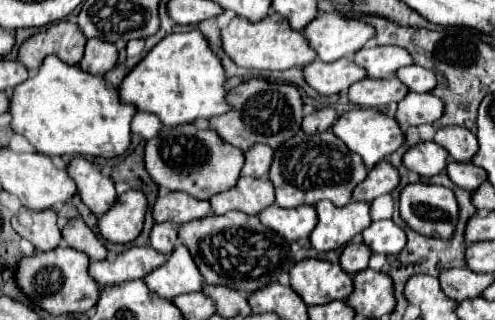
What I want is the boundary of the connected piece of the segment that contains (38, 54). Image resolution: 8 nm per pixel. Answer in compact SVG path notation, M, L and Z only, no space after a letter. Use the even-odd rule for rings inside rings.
M57 21L23 41L19 47L19 63L23 63L31 73L37 71L47 55L57 55L67 65L77 65L83 57L85 43L87 39L75 23Z

